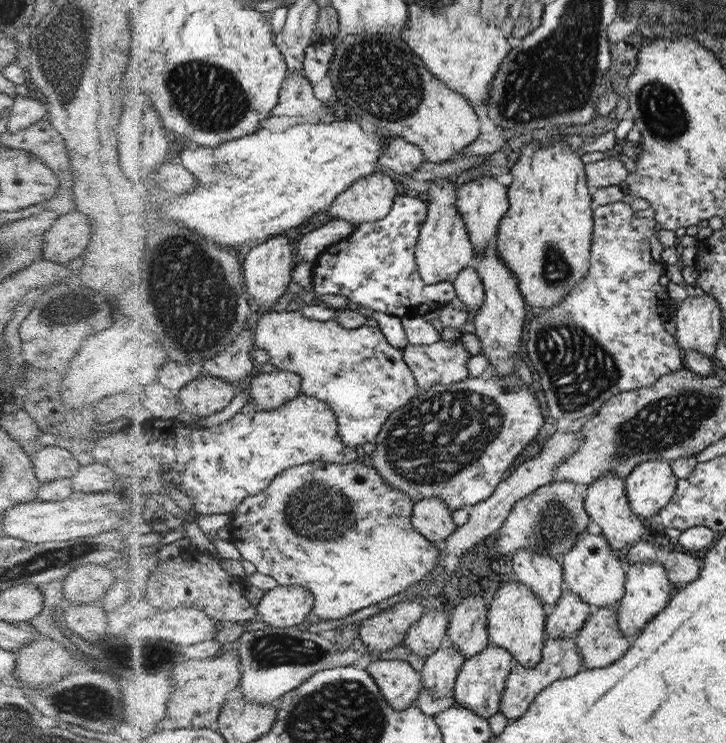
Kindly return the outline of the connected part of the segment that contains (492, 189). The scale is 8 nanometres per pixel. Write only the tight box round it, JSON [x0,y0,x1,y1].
[455,176,508,255]

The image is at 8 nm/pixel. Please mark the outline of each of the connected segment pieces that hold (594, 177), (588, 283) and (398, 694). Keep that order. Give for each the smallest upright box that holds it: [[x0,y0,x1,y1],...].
[[587,157,628,188],[526,201,682,424],[367,657,423,711]]

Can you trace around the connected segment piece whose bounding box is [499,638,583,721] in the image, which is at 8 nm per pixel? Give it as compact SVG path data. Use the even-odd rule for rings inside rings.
M549 639L548 644L544 646L543 660L540 660L540 664L536 664L534 668L520 668L520 666L514 663L505 684L499 712L504 714L509 721L517 720L526 714L528 708L539 697L540 692L545 691L557 680L579 675L582 671L583 657L580 656L578 641L576 639Z

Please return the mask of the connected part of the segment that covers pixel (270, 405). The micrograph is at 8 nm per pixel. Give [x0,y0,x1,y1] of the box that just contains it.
[247,369,303,411]

